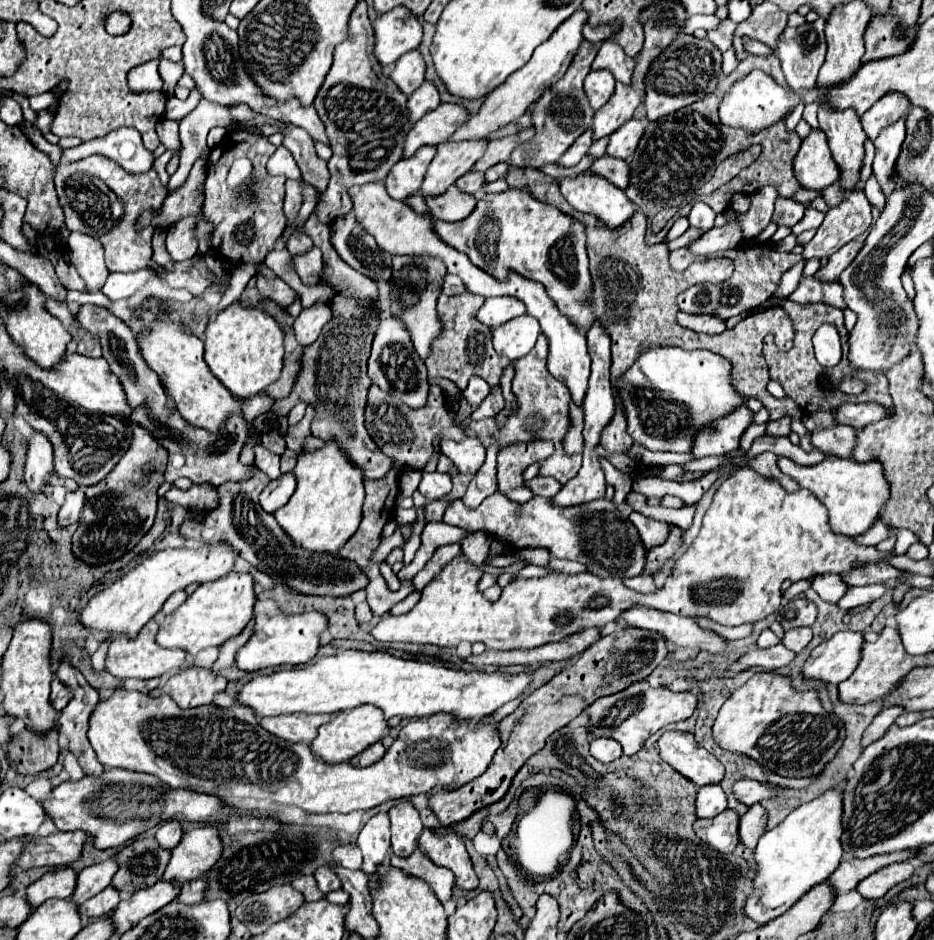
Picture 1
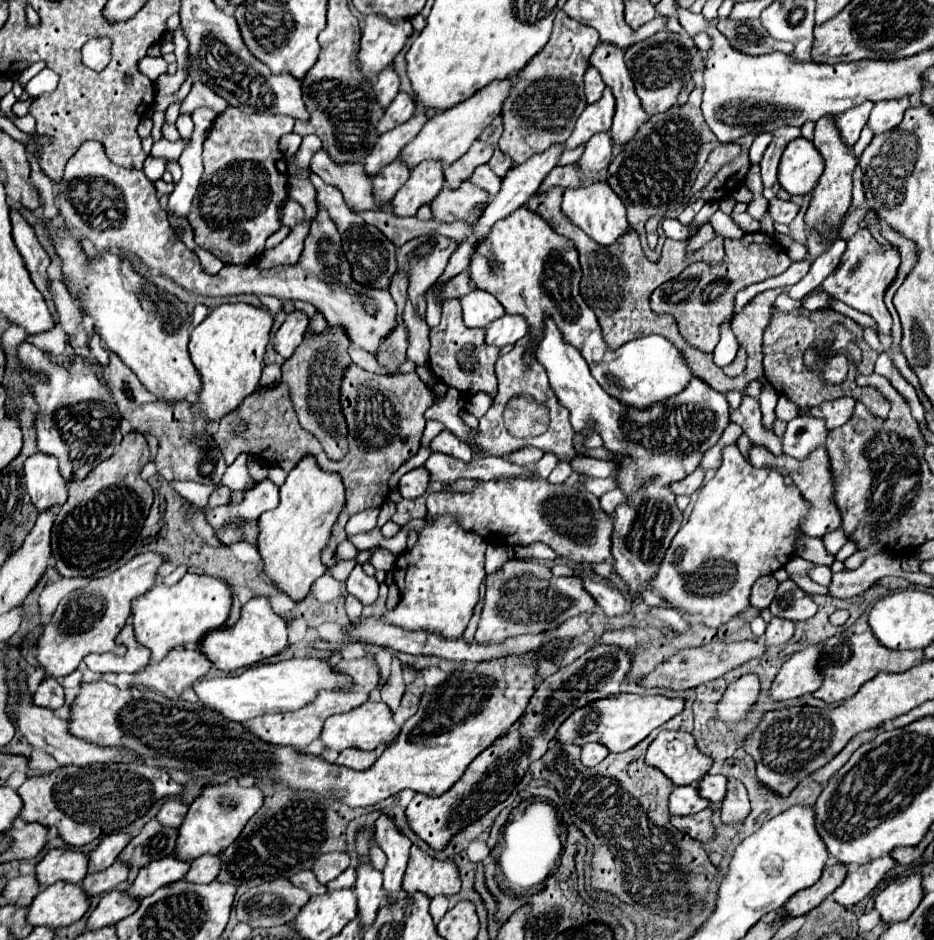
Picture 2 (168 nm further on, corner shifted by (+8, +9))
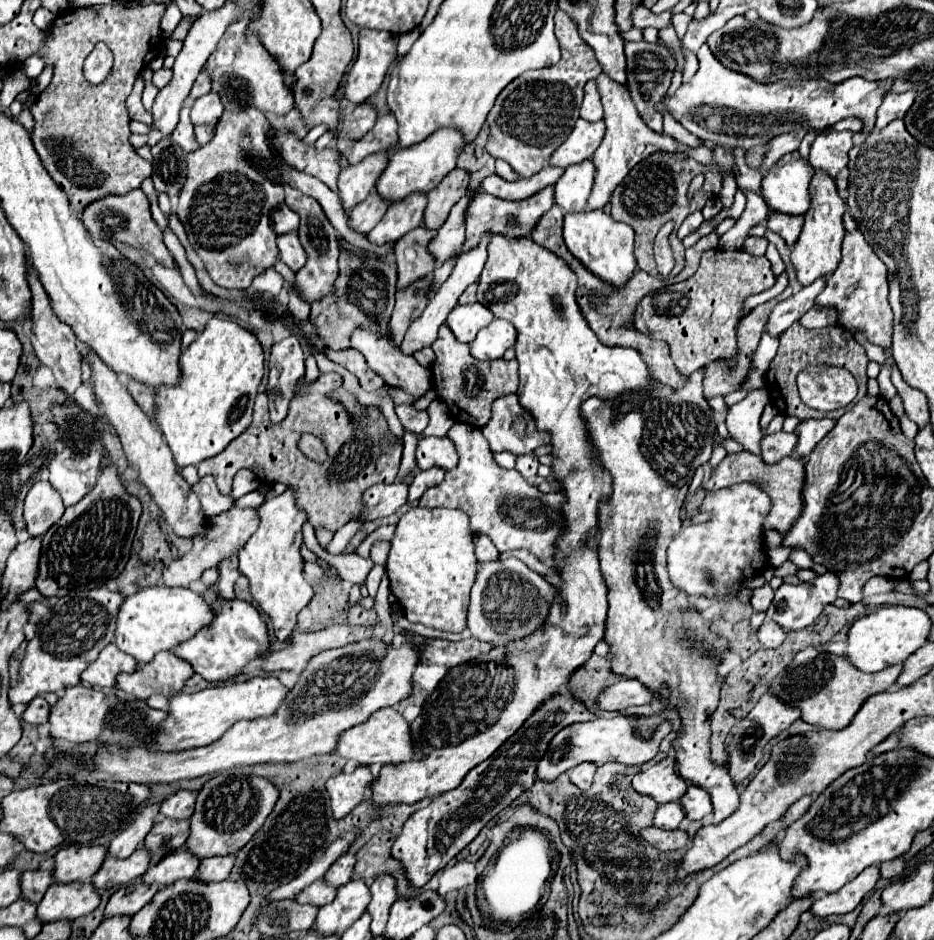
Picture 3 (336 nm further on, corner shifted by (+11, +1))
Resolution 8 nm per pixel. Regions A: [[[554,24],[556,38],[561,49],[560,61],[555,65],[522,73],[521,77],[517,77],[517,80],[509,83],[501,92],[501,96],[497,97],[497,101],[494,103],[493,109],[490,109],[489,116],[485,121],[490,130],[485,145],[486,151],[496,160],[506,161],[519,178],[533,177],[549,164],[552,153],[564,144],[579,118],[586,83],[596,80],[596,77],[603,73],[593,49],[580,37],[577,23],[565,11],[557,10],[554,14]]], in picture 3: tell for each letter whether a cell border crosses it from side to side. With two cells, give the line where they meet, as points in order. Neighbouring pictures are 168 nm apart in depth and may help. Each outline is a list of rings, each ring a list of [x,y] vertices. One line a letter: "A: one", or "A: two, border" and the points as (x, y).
A: one

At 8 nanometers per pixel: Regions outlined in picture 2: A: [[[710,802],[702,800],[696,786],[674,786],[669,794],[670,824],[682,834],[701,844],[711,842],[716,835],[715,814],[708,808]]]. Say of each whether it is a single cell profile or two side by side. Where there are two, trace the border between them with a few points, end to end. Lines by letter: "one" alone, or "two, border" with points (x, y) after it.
A: two, border (707, 808), (705, 807), (698, 812), (685, 816), (670, 816)

